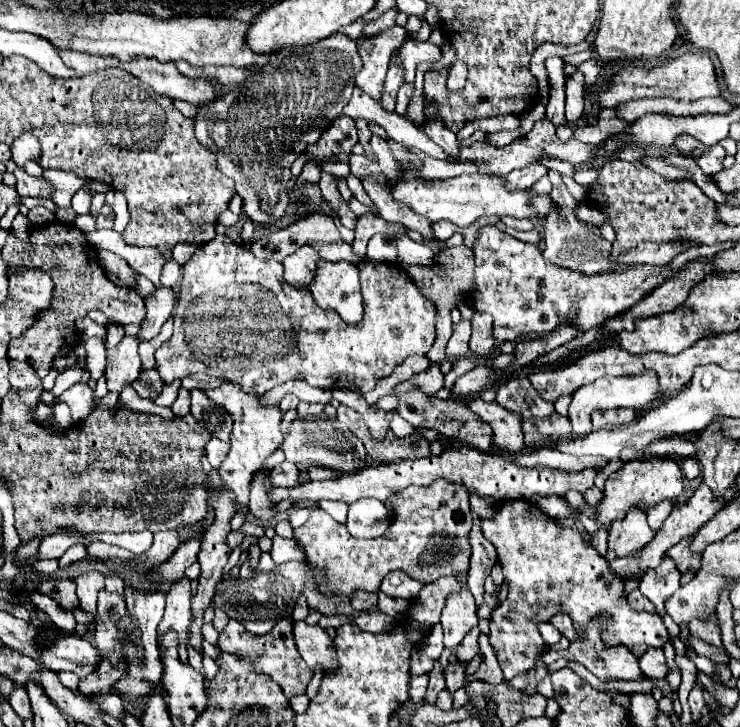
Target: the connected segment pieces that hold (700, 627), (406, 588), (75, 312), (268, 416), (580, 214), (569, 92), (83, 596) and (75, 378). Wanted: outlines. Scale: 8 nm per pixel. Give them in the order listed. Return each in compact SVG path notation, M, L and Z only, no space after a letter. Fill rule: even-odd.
M710 616L706 620L692 620L688 624L688 630L698 636L700 640L704 640L706 644L710 646L716 646L720 650L724 650L724 644L722 644L722 632L720 632L720 624L718 624L718 618L716 616Z
M394 570L394 572L388 572L380 590L390 596L390 598L406 598L406 600L412 600L418 596L422 584L416 584L416 580L408 580L408 576L404 576L404 572L400 570Z
M46 224L46 226L34 228L34 232L44 234L44 236L30 236L30 238L36 238L36 240L30 240L30 248L22 252L6 250L8 274L12 274L12 270L30 270L30 268L42 270L44 268L54 280L54 294L52 294L50 306L36 316L34 326L30 326L28 332L22 332L18 338L12 338L12 342L8 344L8 358L28 362L36 370L36 374L44 378L52 368L54 356L60 350L64 350L66 344L68 348L76 344L74 320L78 316L84 316L86 310L98 308L108 316L108 320L124 326L124 324L140 324L146 316L146 308L138 292L116 286L106 276L106 272L98 264L94 250L88 246L80 230L76 230L70 224ZM44 262L52 262L58 267L44 264Z
M228 380L218 388L206 390L206 396L234 418L234 432L230 434L230 452L224 458L218 472L224 486L232 490L236 502L242 506L248 506L248 486L254 472L258 472L264 464L264 458L270 456L276 448L280 448L284 442L284 434L280 430L284 412L278 404L262 404L260 394L246 394L240 388L240 384L228 382Z
M588 202L578 204L578 206L574 208L574 216L576 216L576 220L580 220L582 224L592 224L592 226L608 224L608 216L606 216L600 208L594 208L594 206L588 204Z
M574 72L570 82L566 82L566 118L578 120L584 112L584 76L582 72Z
M88 570L76 578L76 594L80 598L80 608L86 612L96 612L96 594L104 588L104 574L100 570Z
M79 365L69 367L58 376L51 392L55 397L59 397L65 390L73 386L75 383L80 382L87 384L89 379L90 375L88 371Z

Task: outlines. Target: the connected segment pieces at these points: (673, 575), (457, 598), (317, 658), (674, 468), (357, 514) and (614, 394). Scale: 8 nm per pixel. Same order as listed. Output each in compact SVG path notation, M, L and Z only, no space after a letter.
M664 556L658 568L648 568L640 578L640 592L656 606L656 614L664 614L664 600L680 588L680 570L670 556Z
M456 574L456 582L460 584L460 590L450 592L446 596L446 604L440 616L444 628L444 646L450 650L456 650L456 646L464 640L470 628L478 624L476 602L468 590L466 578L468 578L466 574Z
M294 620L292 632L298 652L304 658L304 662L310 666L310 670L314 670L314 666L320 666L322 672L330 672L338 666L334 660L332 640L324 628L310 626L304 620Z
M646 456L644 460L630 460L624 462L624 466L616 472L612 472L606 480L604 488L604 500L598 506L598 520L604 528L610 528L614 520L624 518L624 512L632 506L640 506L642 510L666 500L666 498L678 498L684 492L684 476L676 460L666 456Z
M358 500L350 504L348 512L348 532L358 538L382 536L391 523L391 513L378 500Z
M650 368L644 370L638 376L602 376L596 382L578 388L572 394L572 404L568 408L568 416L570 416L572 426L574 426L572 432L576 436L584 436L584 434L591 432L591 413L596 408L624 408L624 406L642 408L642 406L650 404L652 400L656 400L660 396L662 396L662 390L660 390L660 384L658 384L658 374L654 370L650 370Z

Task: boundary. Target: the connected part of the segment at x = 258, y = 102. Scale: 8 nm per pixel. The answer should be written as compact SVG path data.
M336 34L316 44L294 46L288 52L280 52L266 66L256 72L250 72L244 84L236 84L220 98L198 106L198 112L194 116L196 138L212 154L216 154L216 168L236 182L236 194L242 198L242 208L252 222L266 224L284 216L284 210L290 202L290 166L300 156L292 152L304 152L306 146L316 142L342 114L342 108L348 104L356 86L354 78L360 70L362 58L358 54L358 42L348 38L346 34Z

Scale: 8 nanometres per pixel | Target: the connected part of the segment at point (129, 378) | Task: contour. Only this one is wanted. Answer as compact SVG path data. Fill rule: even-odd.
M124 336L122 344L116 350L108 350L106 366L106 384L110 392L122 392L124 386L132 384L140 374L140 356L138 340L134 336Z

